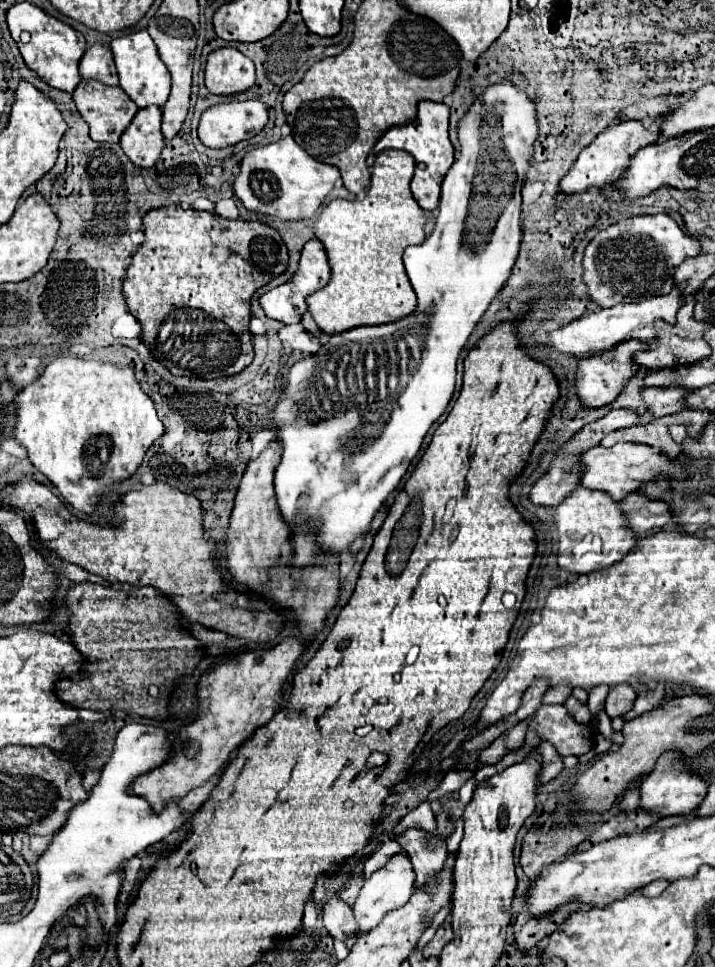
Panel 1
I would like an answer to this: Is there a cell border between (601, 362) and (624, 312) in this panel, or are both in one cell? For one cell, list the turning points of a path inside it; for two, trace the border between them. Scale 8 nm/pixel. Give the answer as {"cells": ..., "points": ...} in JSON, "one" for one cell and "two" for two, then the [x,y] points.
{"cells":"two","points":[[581,358],[609,351],[612,347],[618,346],[628,339],[634,338],[649,342]]}

